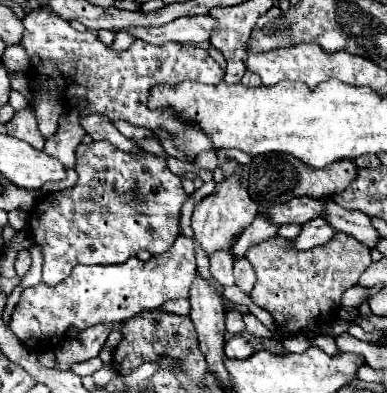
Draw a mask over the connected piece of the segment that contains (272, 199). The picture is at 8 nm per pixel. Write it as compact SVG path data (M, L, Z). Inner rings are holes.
M260 154L254 156L252 164L248 166L248 194L258 206L272 208L296 196L320 198L320 196L340 194L356 176L358 176L358 166L352 160L342 160L318 170L310 168L308 164L300 162L290 154Z

